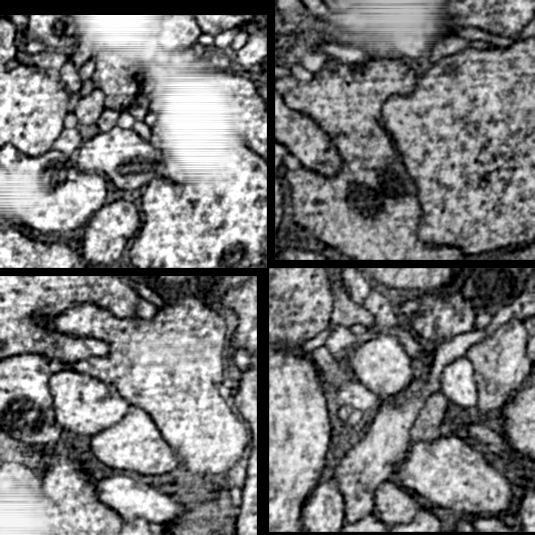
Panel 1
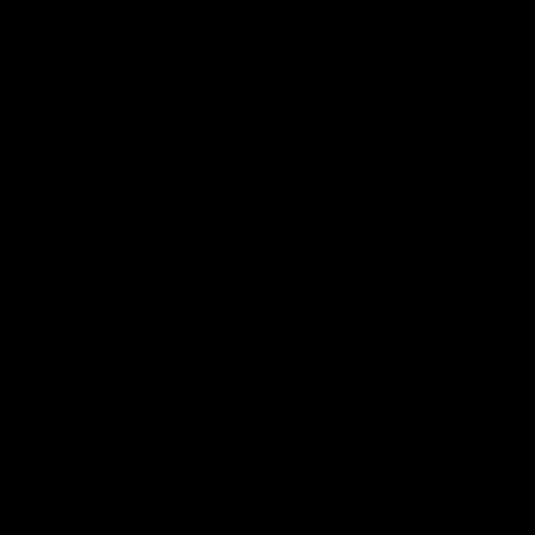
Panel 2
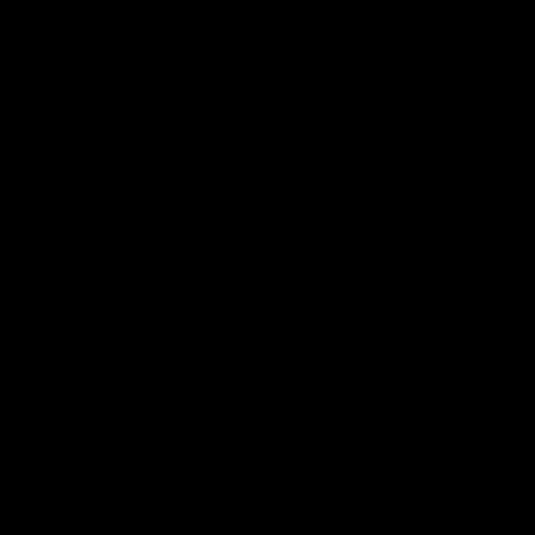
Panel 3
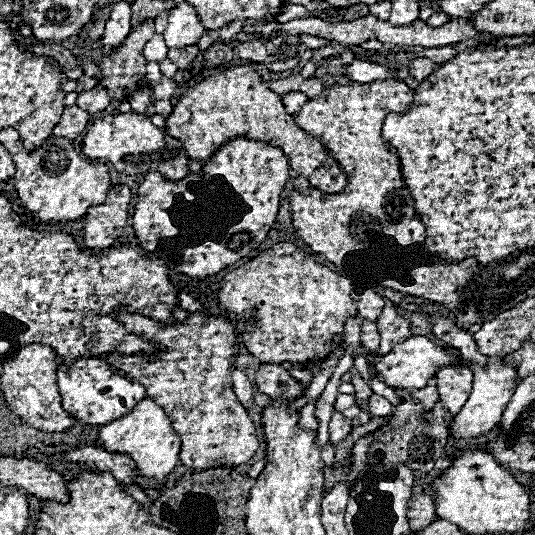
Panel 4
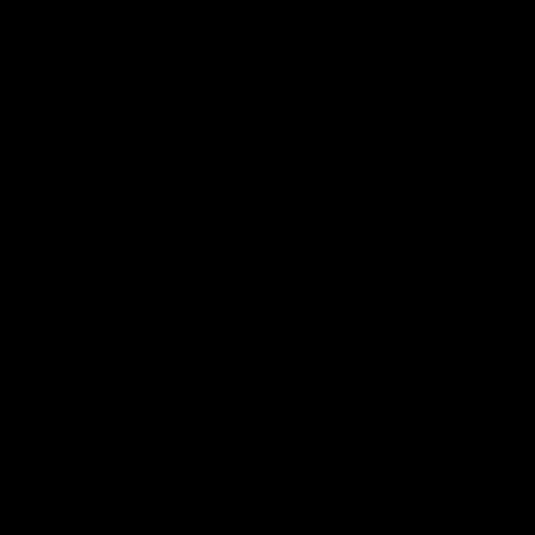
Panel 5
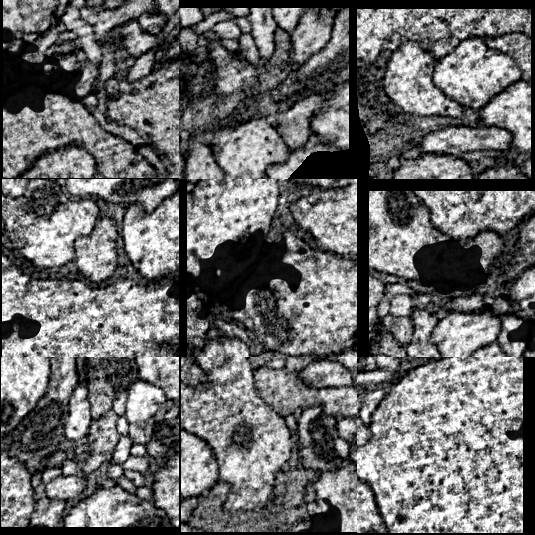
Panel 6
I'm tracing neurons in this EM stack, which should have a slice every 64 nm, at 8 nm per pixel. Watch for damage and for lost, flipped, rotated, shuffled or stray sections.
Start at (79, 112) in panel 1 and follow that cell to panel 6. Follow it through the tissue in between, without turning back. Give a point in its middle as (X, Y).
(62, 488)

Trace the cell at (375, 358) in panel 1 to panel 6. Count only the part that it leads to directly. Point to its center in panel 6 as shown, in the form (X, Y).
(457, 335)

